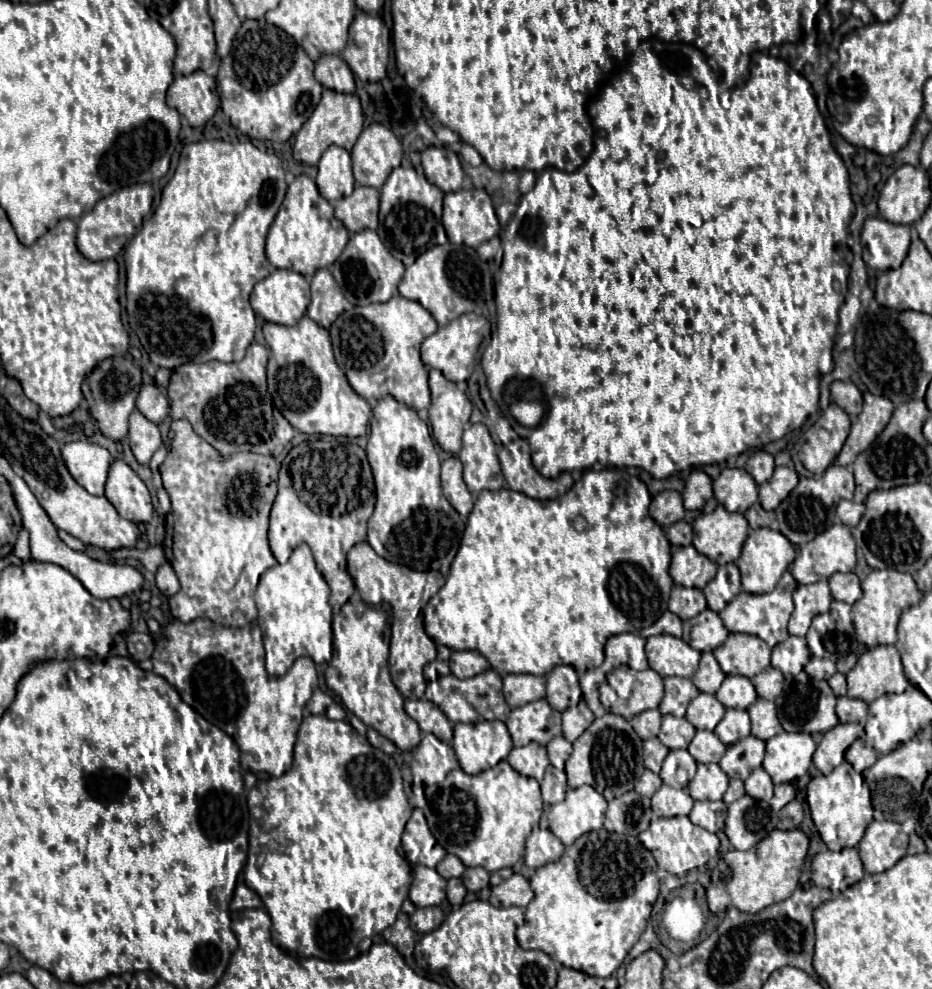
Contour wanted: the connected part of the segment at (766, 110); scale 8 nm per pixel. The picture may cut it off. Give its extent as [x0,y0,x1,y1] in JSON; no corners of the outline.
[481,38,854,478]

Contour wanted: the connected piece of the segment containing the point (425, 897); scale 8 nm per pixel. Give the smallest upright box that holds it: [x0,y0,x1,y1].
[410,866,446,908]

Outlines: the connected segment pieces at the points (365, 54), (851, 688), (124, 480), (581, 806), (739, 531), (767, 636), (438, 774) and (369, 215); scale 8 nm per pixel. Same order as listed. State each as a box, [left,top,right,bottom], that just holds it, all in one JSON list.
[[342,10,390,82],[846,646,910,702],[106,460,154,524],[548,786,606,846],[692,506,748,564],[720,572,796,648],[412,734,458,786],[334,186,380,232]]

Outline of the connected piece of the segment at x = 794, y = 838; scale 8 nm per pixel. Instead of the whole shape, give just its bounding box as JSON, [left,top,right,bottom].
[706,830,808,914]

